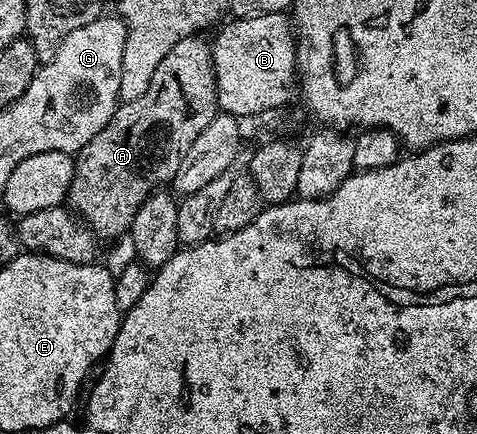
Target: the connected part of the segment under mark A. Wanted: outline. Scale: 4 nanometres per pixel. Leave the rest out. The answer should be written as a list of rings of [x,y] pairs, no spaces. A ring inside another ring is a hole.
[[[200,34],[187,36],[170,46],[170,54],[158,62],[158,70],[154,70],[154,78],[150,78],[147,90],[138,94],[138,98],[124,100],[108,125],[75,153],[76,165],[69,184],[67,203],[97,237],[105,236],[112,240],[131,229],[132,216],[138,214],[138,206],[142,206],[142,202],[146,202],[148,195],[157,191],[158,186],[167,185],[164,184],[167,180],[168,183],[175,181],[186,150],[194,146],[194,138],[198,138],[198,134],[202,134],[202,130],[217,116],[212,50],[209,41],[202,37]]]

